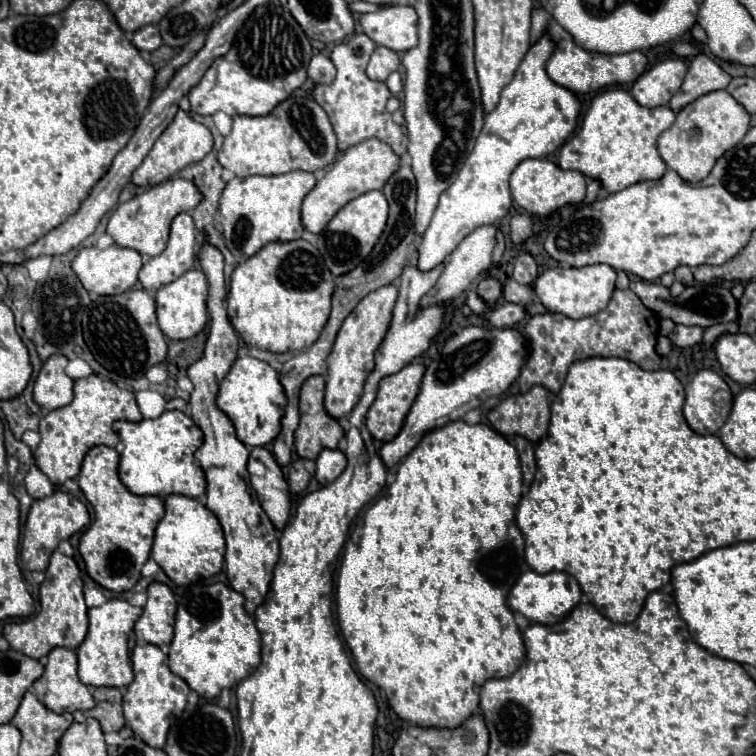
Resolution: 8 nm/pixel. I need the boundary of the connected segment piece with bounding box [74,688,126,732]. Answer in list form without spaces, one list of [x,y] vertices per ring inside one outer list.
[[[96,688],[94,692],[96,706],[86,712],[76,712],[74,720],[84,722],[88,716],[96,718],[104,732],[118,732],[124,728],[126,720],[122,714],[122,694],[118,688]]]

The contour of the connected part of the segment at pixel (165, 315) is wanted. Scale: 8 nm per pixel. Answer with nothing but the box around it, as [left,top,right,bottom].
[156,270,208,340]

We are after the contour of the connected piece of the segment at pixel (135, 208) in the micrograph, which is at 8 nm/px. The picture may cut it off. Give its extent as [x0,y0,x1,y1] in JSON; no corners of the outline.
[108,178,200,258]

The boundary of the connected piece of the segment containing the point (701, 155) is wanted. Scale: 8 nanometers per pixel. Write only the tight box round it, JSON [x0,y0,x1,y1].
[658,90,748,182]

